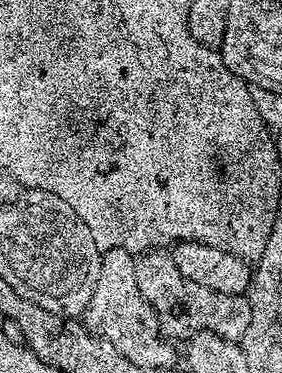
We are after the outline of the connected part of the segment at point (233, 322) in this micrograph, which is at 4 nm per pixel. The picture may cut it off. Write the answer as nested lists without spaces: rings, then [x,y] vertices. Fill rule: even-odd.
[[[159,249],[142,252],[135,260],[135,268],[137,289],[141,289],[141,297],[145,297],[145,301],[153,309],[164,339],[190,341],[194,335],[206,331],[212,331],[217,337],[228,339],[230,343],[239,343],[245,337],[251,316],[251,301],[247,295],[213,293],[213,289],[205,289],[205,285],[189,281],[189,277],[184,277],[177,265],[173,265],[170,254]]]

